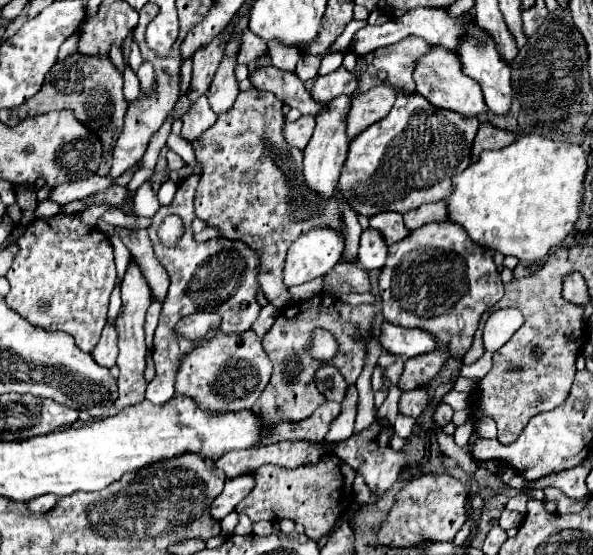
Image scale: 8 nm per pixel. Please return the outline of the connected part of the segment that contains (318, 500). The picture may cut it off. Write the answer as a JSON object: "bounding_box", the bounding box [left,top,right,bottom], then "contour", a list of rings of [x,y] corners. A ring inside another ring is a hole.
{"bounding_box":[237,453,355,539],"contour":[[[333,453],[321,457],[317,465],[305,465],[297,469],[287,469],[279,465],[267,464],[253,473],[253,491],[237,505],[237,513],[245,513],[253,523],[267,519],[291,519],[305,527],[305,535],[311,539],[321,539],[333,523],[349,509],[353,501],[353,479],[355,469]],[[259,517],[259,519],[253,519]]]}

